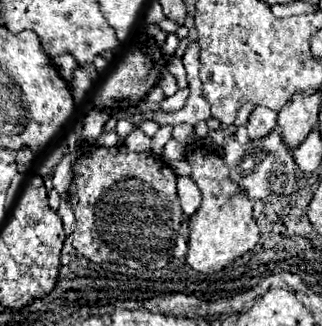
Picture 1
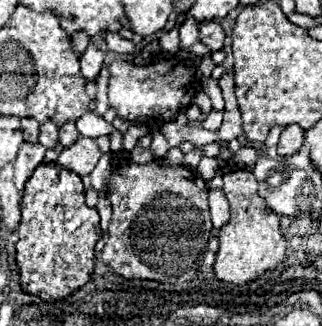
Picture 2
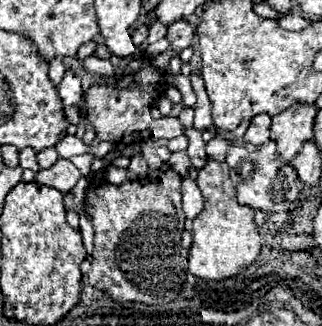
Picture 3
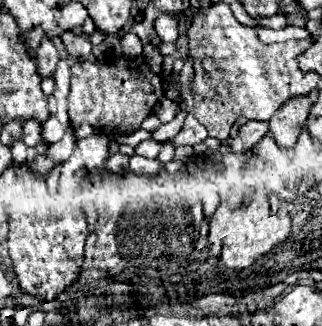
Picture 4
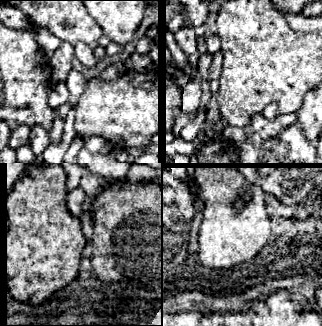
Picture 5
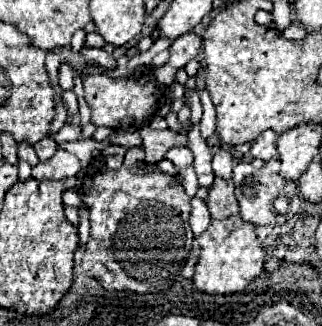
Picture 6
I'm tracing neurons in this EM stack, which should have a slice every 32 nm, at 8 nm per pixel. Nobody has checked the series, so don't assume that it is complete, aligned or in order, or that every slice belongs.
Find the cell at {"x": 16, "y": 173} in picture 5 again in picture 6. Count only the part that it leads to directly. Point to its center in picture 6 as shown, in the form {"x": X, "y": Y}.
{"x": 7, "y": 177}

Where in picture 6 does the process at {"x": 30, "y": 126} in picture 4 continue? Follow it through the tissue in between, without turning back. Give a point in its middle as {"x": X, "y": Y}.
{"x": 46, "y": 148}

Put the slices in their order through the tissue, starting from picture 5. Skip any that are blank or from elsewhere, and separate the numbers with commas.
5, 4, 1, 2, 3, 6

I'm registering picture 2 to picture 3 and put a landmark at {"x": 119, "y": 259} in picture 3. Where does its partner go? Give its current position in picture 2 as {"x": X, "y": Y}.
{"x": 134, "y": 238}

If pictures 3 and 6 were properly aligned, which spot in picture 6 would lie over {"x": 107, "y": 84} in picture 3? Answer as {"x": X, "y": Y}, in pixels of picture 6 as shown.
{"x": 102, "y": 71}

